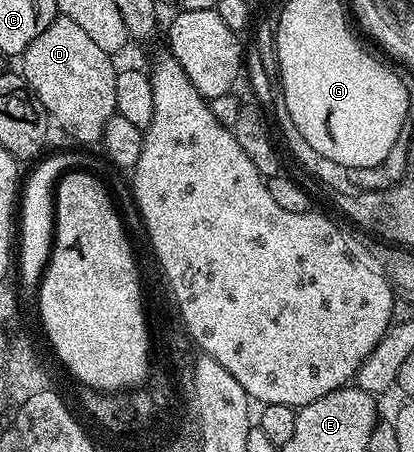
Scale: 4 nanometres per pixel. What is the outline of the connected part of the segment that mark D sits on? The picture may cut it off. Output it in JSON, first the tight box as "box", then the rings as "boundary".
{"box":[21,16,117,143],"boundary":[[[56,16],[53,24],[49,24],[49,28],[45,28],[45,32],[41,32],[41,36],[37,36],[29,48],[25,48],[21,62],[21,73],[27,81],[27,87],[35,93],[37,100],[41,100],[48,115],[63,125],[64,132],[79,142],[98,143],[102,139],[105,124],[116,114],[117,66],[111,63],[114,62],[112,55],[106,54],[74,20]]]}

